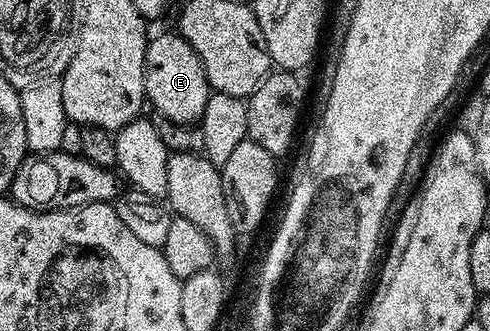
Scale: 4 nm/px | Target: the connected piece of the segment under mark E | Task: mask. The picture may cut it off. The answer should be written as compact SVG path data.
M178 33L159 35L150 40L145 53L145 99L151 103L158 114L169 121L188 125L198 124L205 113L205 105L213 93L205 69L201 65L201 57Z

